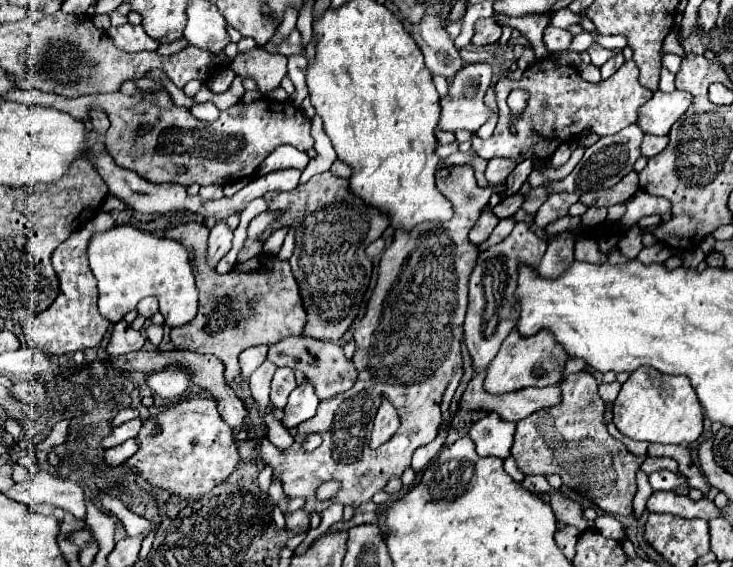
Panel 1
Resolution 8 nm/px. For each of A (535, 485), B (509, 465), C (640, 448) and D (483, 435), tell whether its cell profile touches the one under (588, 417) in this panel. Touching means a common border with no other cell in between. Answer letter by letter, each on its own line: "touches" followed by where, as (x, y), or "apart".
A: touches (536, 474)
B: touches (518, 466)
C: touches (623, 443)
D: touches (513, 439)

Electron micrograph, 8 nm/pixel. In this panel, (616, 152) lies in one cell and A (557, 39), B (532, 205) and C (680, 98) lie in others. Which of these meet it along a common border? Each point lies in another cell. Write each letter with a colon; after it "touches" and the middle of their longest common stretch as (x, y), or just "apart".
A: apart
B: touches (545, 190)
C: touches (641, 128)

